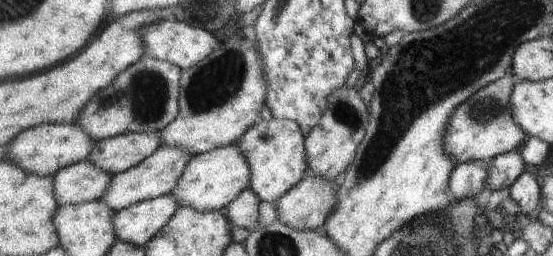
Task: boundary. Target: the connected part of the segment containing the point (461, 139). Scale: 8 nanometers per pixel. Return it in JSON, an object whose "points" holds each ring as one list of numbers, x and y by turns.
{"points":[[508,69,501,79,477,89,471,97,453,109,443,133,443,149,453,159,454,165,468,161,486,164,493,157,517,150,523,144,526,135,513,123,507,109,513,84,511,70]]}

